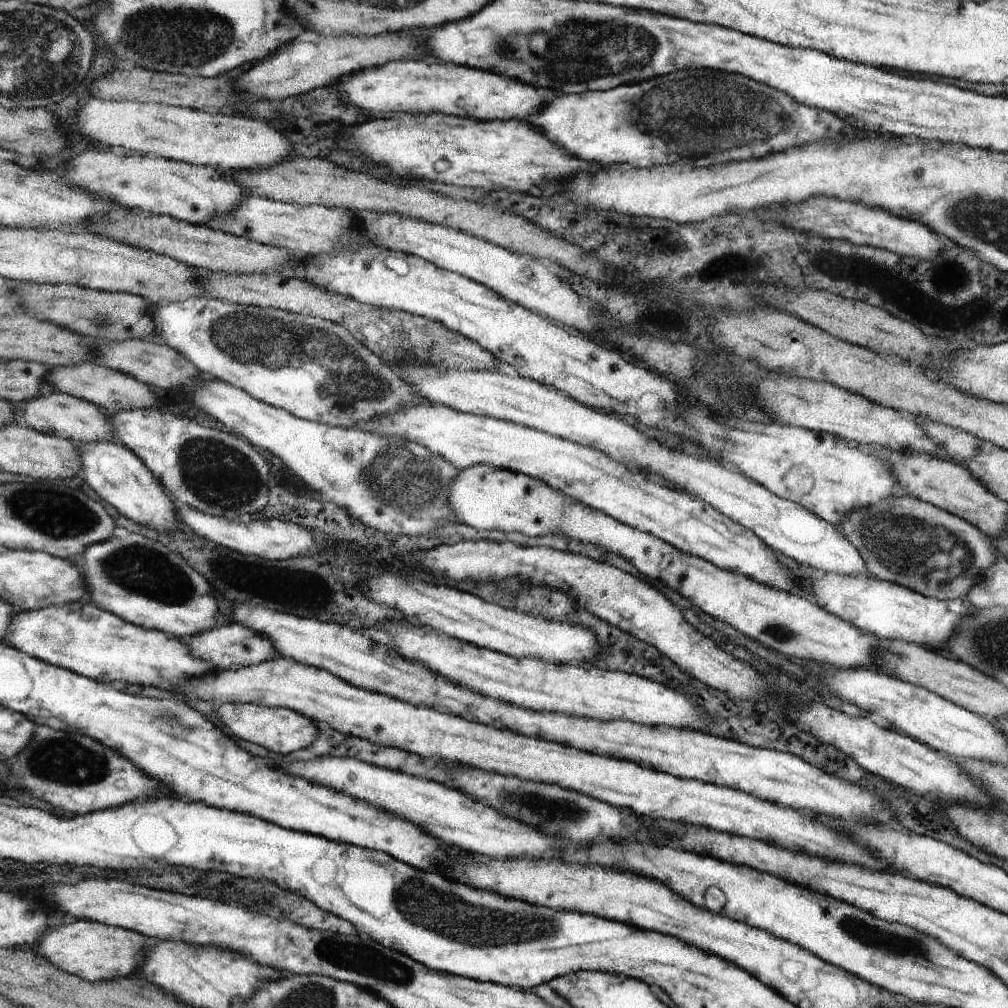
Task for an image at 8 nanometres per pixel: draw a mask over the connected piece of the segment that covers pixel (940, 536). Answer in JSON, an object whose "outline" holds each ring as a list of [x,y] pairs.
{"outline":[[[904,493],[889,496],[867,507],[852,509],[836,527],[857,547],[872,577],[909,587],[925,597],[941,601],[964,598],[981,581],[994,561],[1004,559],[995,552],[990,538],[973,523]]]}

